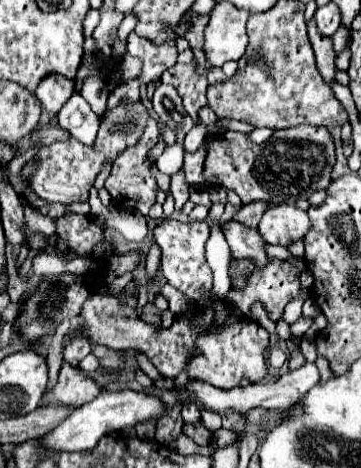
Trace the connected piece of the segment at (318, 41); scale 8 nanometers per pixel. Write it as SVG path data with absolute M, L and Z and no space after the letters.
M309 20L307 22L307 30L309 30L309 40L313 44L315 50L315 58L317 58L317 68L321 72L321 76L327 80L327 84L331 84L331 80L335 78L335 52L333 52L333 42L327 36L321 36L315 22Z

